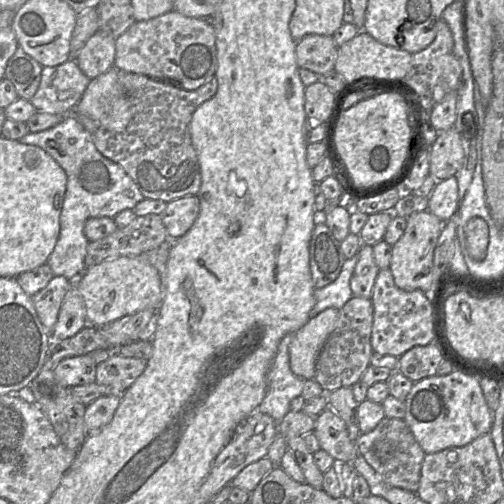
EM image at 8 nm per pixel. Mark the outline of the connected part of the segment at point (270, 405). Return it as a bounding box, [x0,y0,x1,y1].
[257,334,306,422]

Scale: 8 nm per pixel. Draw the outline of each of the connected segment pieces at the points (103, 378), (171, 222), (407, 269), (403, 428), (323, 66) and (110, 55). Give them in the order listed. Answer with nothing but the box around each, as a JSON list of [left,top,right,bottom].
[[95,352,146,395],[161,196,200,240],[389,210,444,293],[356,416,426,493],[296,34,338,76],[70,30,116,79]]

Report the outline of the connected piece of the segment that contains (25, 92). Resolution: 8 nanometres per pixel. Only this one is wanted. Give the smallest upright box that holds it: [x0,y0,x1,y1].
[4,46,42,100]

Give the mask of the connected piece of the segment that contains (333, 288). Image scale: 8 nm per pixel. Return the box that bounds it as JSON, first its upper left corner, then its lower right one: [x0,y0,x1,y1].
[310,253,358,318]

